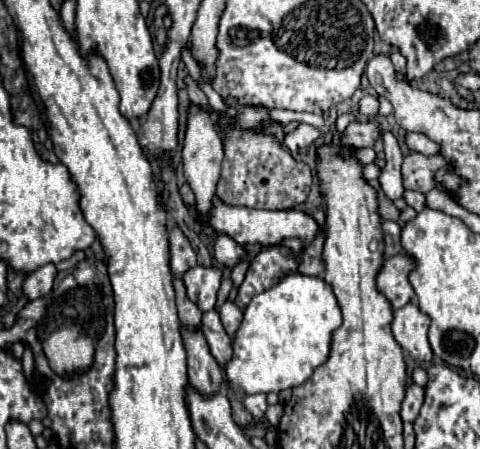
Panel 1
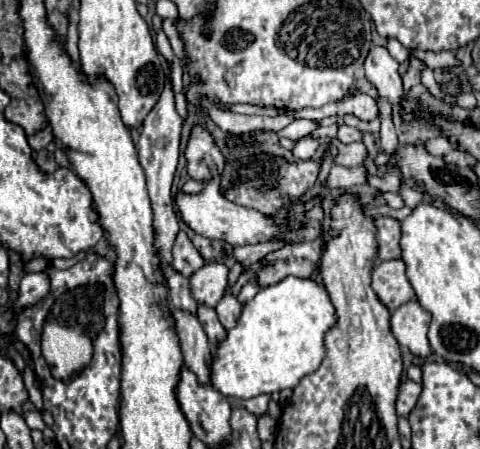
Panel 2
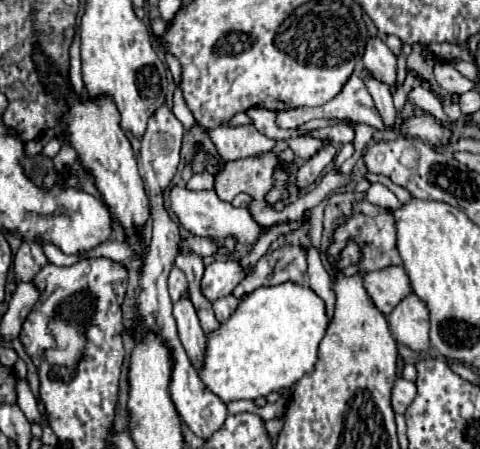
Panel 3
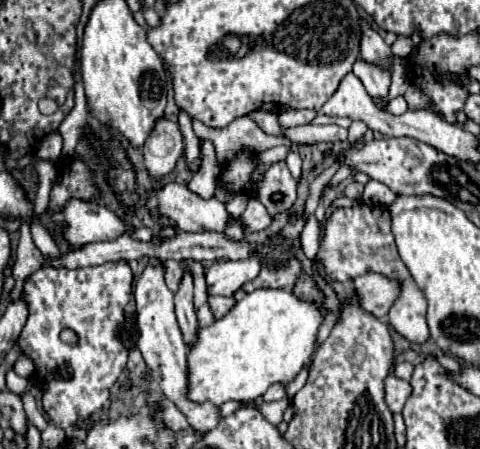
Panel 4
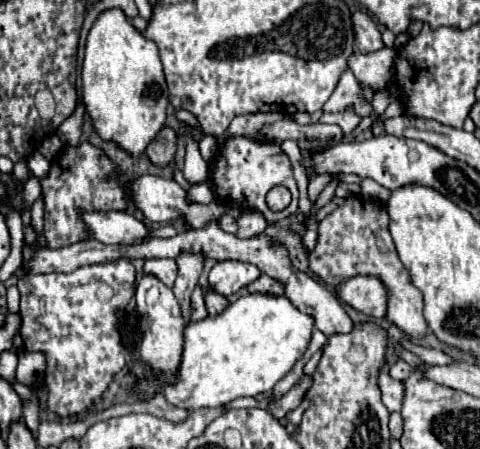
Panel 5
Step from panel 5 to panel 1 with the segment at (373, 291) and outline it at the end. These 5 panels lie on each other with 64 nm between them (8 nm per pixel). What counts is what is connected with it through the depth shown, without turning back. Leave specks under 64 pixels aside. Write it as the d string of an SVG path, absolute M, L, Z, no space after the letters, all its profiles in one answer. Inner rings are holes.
M400 252L384 260L384 266L378 274L376 284L378 284L378 290L390 300L394 310L402 308L414 298L414 288L408 280L412 268L416 268L416 264L412 264L412 258L406 252Z

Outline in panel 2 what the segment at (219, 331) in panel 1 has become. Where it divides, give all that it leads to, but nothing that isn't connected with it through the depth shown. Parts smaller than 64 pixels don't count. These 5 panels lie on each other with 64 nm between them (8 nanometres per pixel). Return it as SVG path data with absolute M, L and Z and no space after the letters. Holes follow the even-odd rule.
M198 306L198 320L210 340L212 346L216 346L220 340L224 340L224 326L220 324L214 308L206 308L206 306Z

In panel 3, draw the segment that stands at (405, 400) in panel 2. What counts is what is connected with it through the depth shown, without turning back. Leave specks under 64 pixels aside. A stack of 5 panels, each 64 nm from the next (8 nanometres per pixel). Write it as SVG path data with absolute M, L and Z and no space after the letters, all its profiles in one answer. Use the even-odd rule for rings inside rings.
M398 378L392 388L392 408L396 414L404 414L406 408L416 398L416 384L408 382L404 378Z

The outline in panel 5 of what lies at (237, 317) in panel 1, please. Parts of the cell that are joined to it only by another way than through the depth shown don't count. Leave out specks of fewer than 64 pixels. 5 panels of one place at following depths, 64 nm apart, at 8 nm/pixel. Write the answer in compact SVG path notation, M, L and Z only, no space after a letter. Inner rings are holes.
M212 290L206 292L206 308L208 308L210 316L218 316L228 304L230 304L228 298L224 298L224 296L220 296L220 294L212 292Z

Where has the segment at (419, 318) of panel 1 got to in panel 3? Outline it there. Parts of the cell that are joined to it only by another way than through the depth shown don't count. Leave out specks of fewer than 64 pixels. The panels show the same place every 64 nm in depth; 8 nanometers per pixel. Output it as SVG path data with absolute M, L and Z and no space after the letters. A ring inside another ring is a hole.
M416 294L406 296L392 310L392 314L388 314L388 324L390 324L394 338L400 344L404 344L420 354L424 354L430 348L428 308Z

